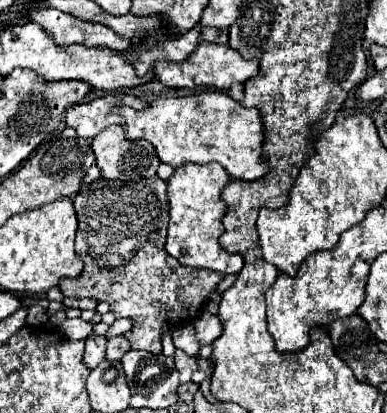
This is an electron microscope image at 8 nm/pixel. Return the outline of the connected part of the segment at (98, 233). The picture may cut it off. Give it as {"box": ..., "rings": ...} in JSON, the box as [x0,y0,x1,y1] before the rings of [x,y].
{"box":[59,177,223,353],"rings":[[[159,177],[141,179],[137,183],[129,181],[107,181],[97,179],[91,185],[83,187],[75,197],[73,205],[79,219],[79,231],[75,241],[75,253],[85,263],[81,275],[73,279],[61,279],[59,287],[67,297],[93,297],[97,301],[107,301],[115,317],[129,317],[135,321],[135,327],[125,333],[133,349],[145,349],[149,353],[161,353],[161,325],[177,325],[191,321],[207,297],[223,281],[223,273],[217,271],[199,271],[193,267],[183,267],[175,257],[167,255],[163,243],[167,235],[169,221],[169,201],[167,201],[167,183]]]}

